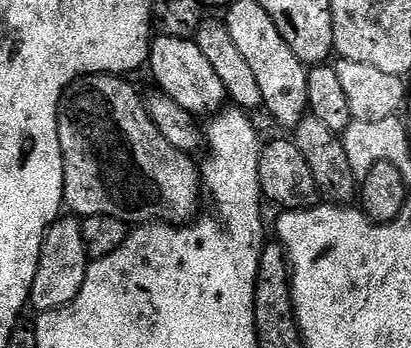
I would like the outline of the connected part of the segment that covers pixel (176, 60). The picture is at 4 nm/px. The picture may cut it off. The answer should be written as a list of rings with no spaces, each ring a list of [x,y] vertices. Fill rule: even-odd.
[[[175,36],[153,37],[150,46],[150,59],[148,69],[154,75],[154,80],[161,91],[167,92],[173,100],[180,102],[186,112],[201,114],[201,112],[213,113],[221,109],[222,103],[227,103],[228,93],[223,73],[214,69],[212,61],[206,57],[206,52],[200,45],[194,44],[193,39],[185,40]],[[213,108],[218,108],[214,109]]]

